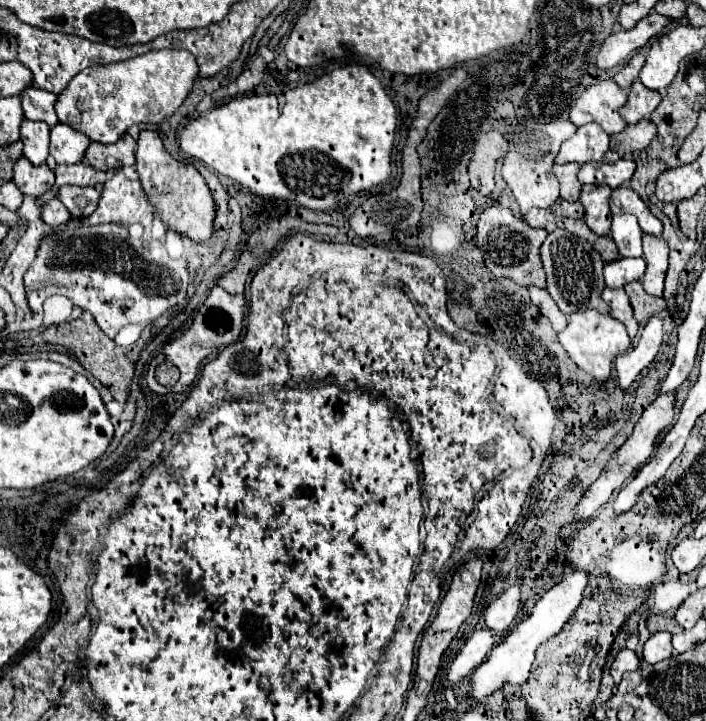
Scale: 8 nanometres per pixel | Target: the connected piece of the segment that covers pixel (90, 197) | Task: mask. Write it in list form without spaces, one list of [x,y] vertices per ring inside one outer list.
[[[65,186],[65,188],[59,190],[59,200],[65,204],[65,208],[77,220],[87,218],[97,208],[99,198],[101,198],[101,192],[95,190],[95,188],[73,188],[73,186]]]

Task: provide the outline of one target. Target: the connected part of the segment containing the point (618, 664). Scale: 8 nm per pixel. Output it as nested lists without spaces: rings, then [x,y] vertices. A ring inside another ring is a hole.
[[[623,648],[623,650],[617,654],[615,662],[611,664],[611,676],[613,676],[615,684],[621,682],[621,676],[623,676],[625,672],[639,670],[639,666],[641,666],[641,662],[639,662],[637,654],[635,654],[633,650],[629,650],[629,648]]]

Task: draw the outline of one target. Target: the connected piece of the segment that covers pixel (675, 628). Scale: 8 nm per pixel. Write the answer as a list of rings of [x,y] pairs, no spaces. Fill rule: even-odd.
[[[649,616],[647,618],[647,628],[651,634],[655,632],[671,632],[671,634],[677,634],[677,632],[683,632],[683,628],[673,620],[673,618],[667,618],[667,616]]]

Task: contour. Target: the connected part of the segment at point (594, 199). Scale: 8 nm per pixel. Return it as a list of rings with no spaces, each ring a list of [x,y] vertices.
[[[585,184],[581,190],[581,204],[585,206],[585,222],[599,236],[607,236],[611,232],[609,196],[611,188],[605,184],[601,186]]]

